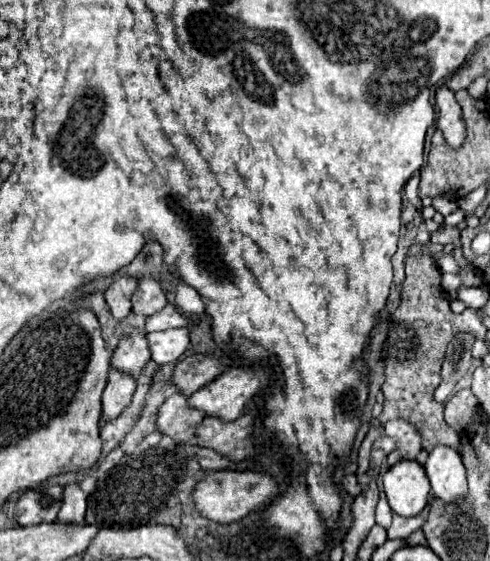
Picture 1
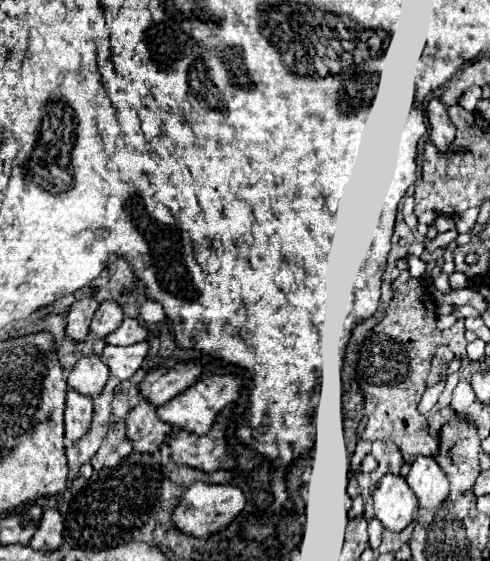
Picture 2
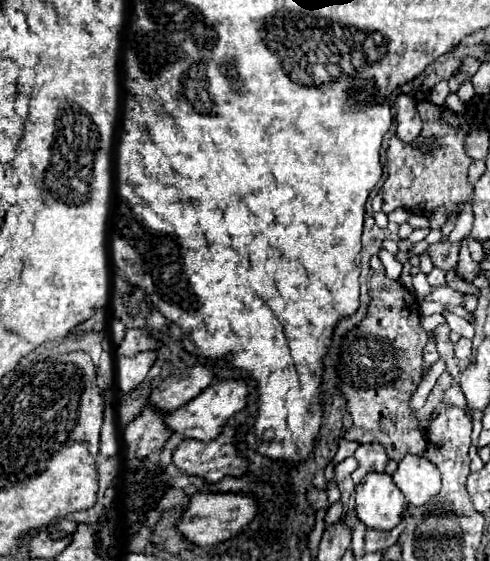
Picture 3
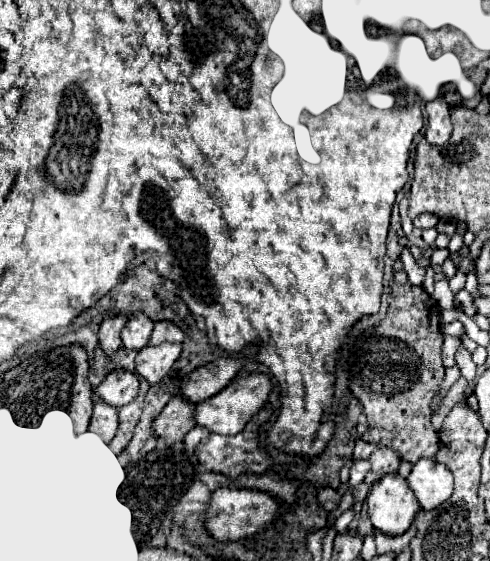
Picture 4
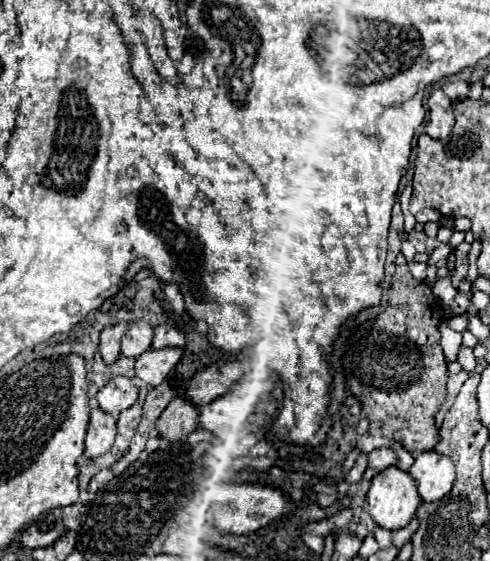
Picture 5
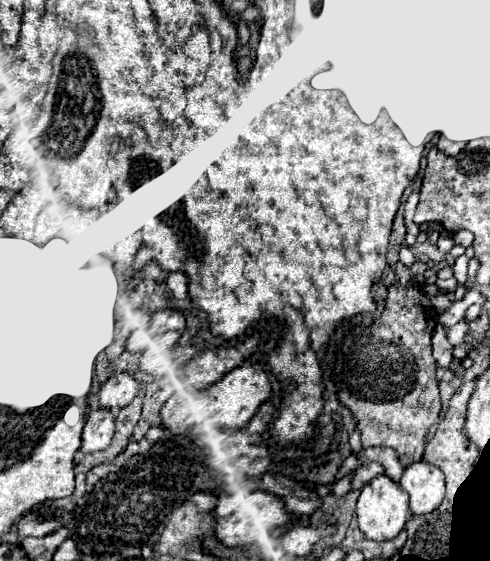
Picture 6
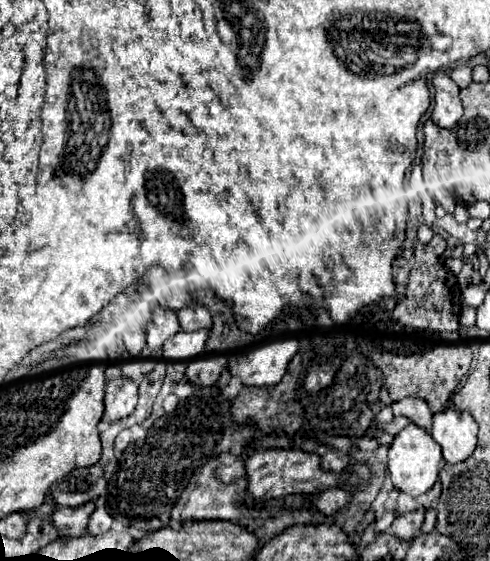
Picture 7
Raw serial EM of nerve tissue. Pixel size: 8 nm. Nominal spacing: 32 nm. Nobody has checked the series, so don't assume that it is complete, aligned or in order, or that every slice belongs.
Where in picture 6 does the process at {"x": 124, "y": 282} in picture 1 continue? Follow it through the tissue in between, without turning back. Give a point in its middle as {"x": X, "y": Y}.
{"x": 120, "y": 330}

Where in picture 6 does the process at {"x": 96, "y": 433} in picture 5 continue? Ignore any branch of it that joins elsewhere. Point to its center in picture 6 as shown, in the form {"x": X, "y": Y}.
{"x": 99, "y": 432}

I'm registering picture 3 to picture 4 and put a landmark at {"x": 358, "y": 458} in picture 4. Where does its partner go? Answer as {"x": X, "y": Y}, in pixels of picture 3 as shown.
{"x": 343, "y": 455}

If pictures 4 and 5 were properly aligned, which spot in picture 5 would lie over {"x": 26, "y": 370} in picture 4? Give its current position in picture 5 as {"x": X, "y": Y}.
{"x": 25, "y": 375}

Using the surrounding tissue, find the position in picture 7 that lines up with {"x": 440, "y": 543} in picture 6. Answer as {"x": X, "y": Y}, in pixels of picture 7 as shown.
{"x": 474, "y": 494}

